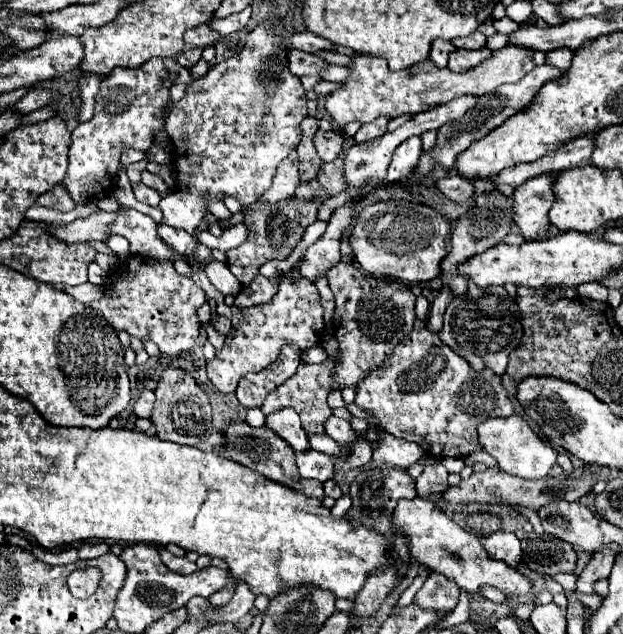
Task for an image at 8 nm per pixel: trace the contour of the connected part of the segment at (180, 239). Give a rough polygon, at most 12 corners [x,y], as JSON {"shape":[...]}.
{"shape":[[158,226],[158,234],[178,254],[190,256],[200,244],[186,230]]}

